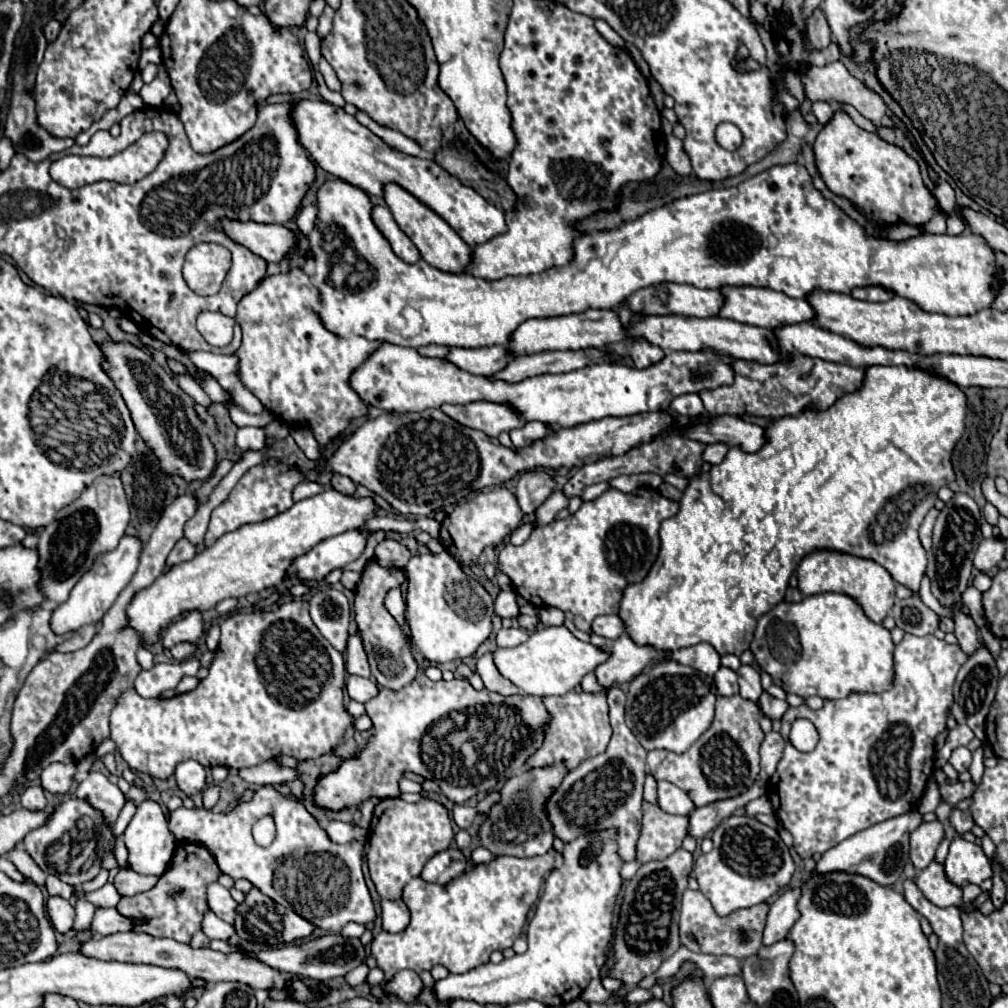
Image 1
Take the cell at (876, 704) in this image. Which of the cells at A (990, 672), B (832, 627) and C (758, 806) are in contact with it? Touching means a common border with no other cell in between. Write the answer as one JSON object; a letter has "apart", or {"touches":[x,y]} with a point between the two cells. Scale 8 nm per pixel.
{"A":{"touches":[954,683]},"B":{"touches":[871,692]},"C":{"touches":[770,803]}}

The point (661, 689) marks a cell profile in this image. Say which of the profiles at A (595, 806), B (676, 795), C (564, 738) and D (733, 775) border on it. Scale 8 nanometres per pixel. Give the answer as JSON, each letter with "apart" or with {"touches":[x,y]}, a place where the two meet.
{"A":{"touches":[628,725]},"B":"apart","C":"apart","D":{"touches":[695,740]}}

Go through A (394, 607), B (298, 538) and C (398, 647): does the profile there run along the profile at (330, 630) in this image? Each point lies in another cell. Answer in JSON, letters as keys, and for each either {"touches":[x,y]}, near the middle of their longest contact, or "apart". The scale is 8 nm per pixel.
{"A":"apart","B":"apart","C":{"touches":[352,609]}}

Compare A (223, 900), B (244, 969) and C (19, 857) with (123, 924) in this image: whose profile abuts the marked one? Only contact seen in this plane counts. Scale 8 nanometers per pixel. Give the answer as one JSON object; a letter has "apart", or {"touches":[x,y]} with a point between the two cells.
{"A":"apart","B":{"touches":[112,933]},"C":"apart"}

